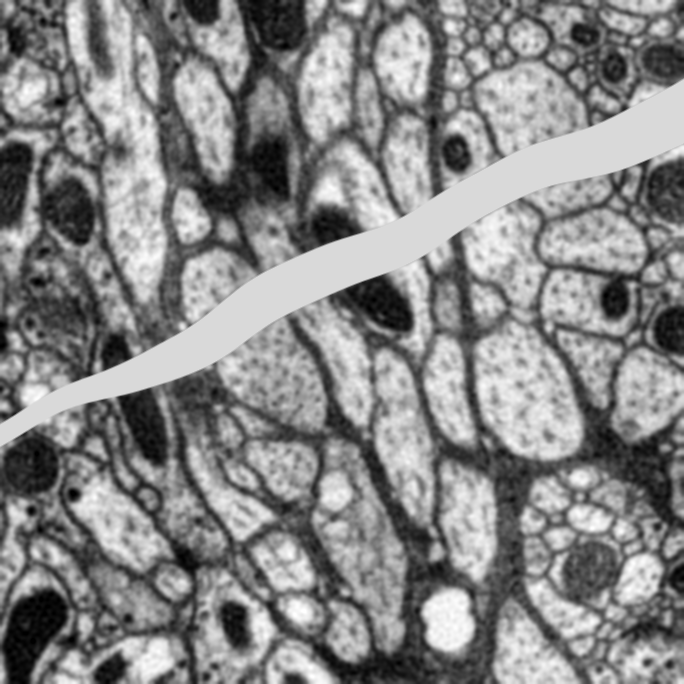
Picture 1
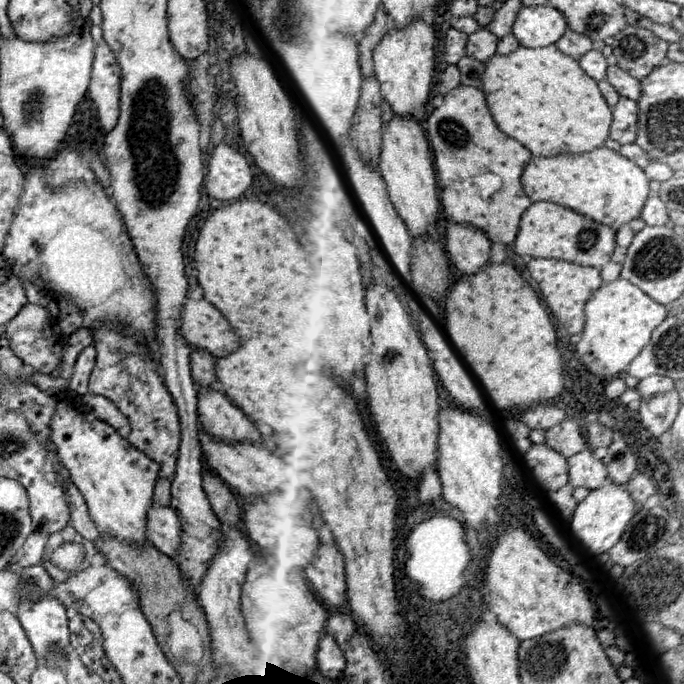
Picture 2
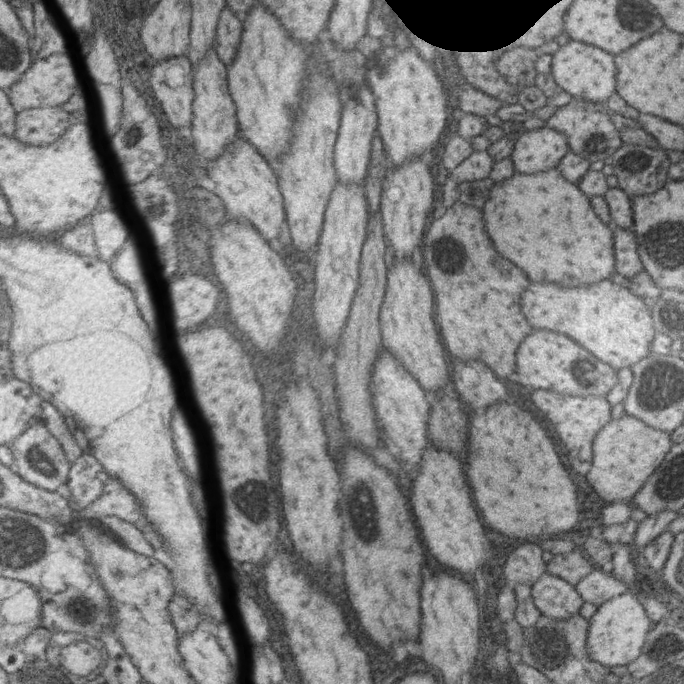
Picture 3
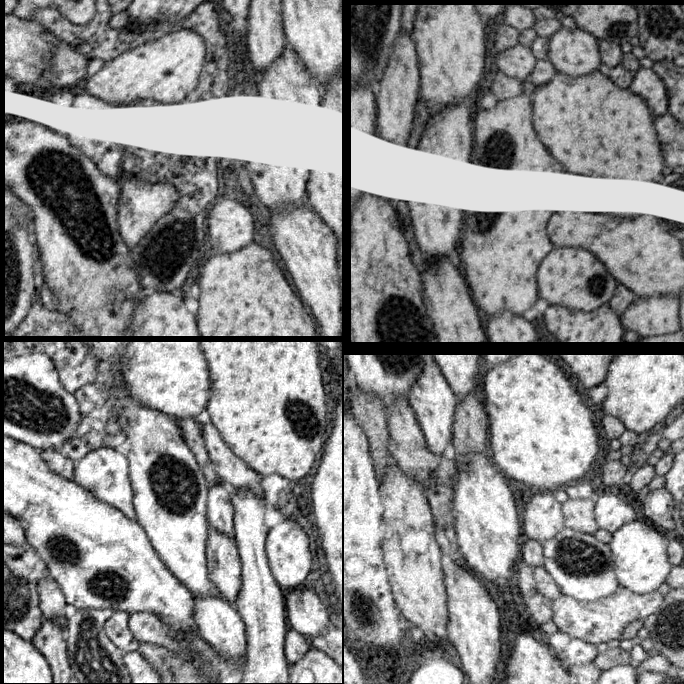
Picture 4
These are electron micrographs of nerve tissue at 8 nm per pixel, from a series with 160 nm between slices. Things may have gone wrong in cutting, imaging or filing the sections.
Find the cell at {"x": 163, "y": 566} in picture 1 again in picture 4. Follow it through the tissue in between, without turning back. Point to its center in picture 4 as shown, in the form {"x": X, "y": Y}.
{"x": 217, "y": 622}

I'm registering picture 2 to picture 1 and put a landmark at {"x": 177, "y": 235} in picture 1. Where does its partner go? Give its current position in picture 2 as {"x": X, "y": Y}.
{"x": 210, "y": 183}

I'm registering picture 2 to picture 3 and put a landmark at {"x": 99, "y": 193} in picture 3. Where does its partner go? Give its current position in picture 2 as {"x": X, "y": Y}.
{"x": 88, "y": 83}

